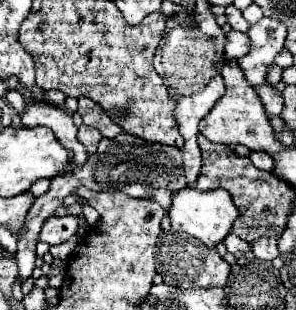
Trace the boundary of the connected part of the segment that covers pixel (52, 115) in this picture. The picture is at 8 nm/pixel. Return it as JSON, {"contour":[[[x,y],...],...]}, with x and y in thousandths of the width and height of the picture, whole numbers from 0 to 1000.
{"contour":[[[111,329],[111,335],[91,335],[91,361],[71,374],[71,394],[78,406],[166,406],[186,426],[213,477],[226,477],[247,497],[240,523],[226,529],[226,555],[247,555],[253,542],[287,535],[294,484],[260,452],[260,413],[220,355],[152,329]]]}

